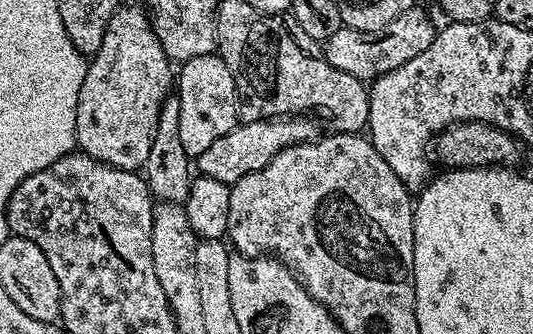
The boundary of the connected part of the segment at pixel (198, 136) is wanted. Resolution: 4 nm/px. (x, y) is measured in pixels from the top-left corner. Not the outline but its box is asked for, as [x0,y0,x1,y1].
[175,53,239,156]

